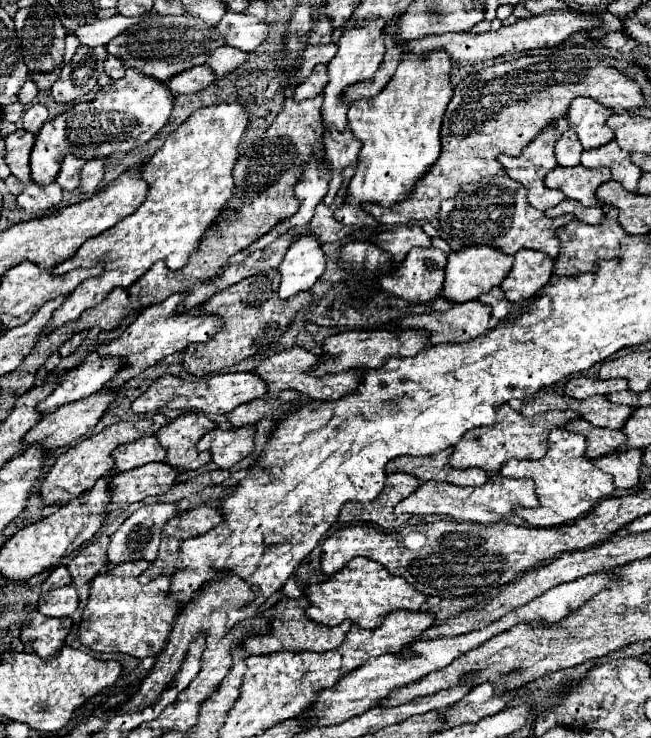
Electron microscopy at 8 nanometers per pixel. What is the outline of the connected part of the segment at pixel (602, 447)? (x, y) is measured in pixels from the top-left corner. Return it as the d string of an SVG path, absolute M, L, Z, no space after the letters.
M584 418L570 422L566 426L566 430L586 436L586 440L588 440L586 456L592 460L600 458L600 456L616 454L620 450L620 446L624 446L624 442L626 442L626 434L622 434L620 430L606 430L606 428L590 426L590 422L586 422Z

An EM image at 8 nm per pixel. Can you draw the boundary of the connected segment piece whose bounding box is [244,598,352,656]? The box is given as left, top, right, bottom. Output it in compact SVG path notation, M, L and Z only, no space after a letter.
M280 598L274 606L270 606L266 610L266 614L272 614L270 618L270 634L266 636L250 636L244 640L244 648L248 654L254 654L254 656L260 656L260 654L272 654L276 650L290 650L290 652L300 652L300 650L310 650L310 652L326 652L326 650L334 650L338 648L352 622L342 622L340 626L334 626L334 628L328 628L328 626L322 626L310 618L306 618L306 610L308 610L310 602L306 598Z

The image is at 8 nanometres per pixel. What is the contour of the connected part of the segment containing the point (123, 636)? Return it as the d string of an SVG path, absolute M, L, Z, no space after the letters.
M132 560L114 566L106 574L92 580L88 604L82 612L78 638L94 652L124 652L136 658L158 656L168 640L178 604L170 600L170 578L160 576L148 584L140 584L138 576L148 568L144 560Z

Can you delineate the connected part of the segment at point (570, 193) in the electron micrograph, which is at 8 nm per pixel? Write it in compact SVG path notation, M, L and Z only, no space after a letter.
M558 166L554 172L550 172L544 180L548 188L562 190L566 198L578 200L584 206L600 206L598 198L594 198L594 192L598 186L604 182L612 180L610 170L606 168L584 168L584 166L574 166L574 168L562 168Z

